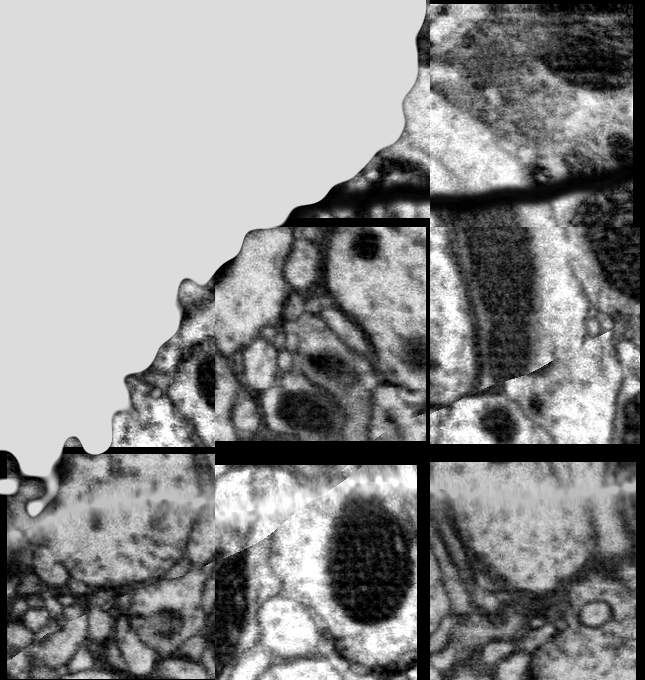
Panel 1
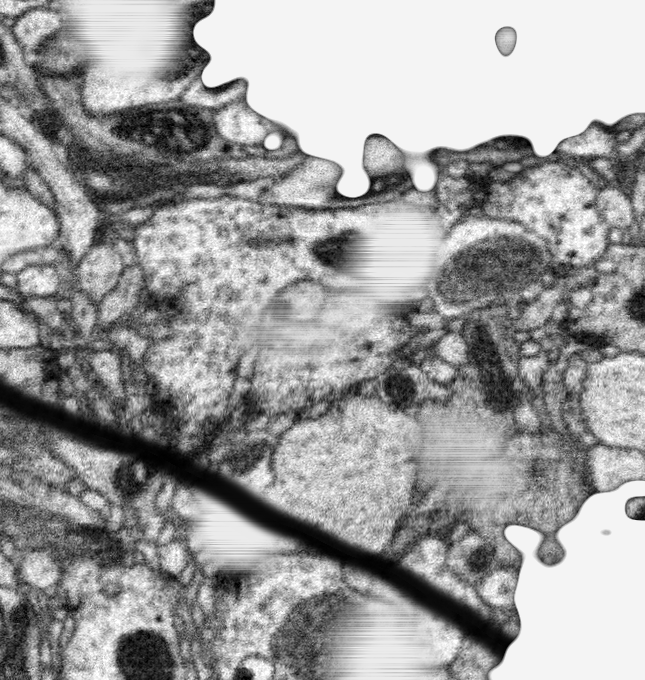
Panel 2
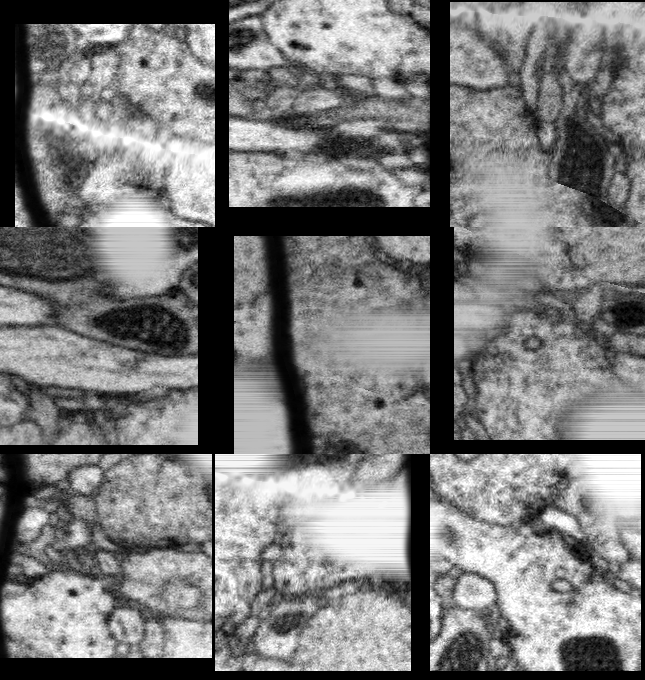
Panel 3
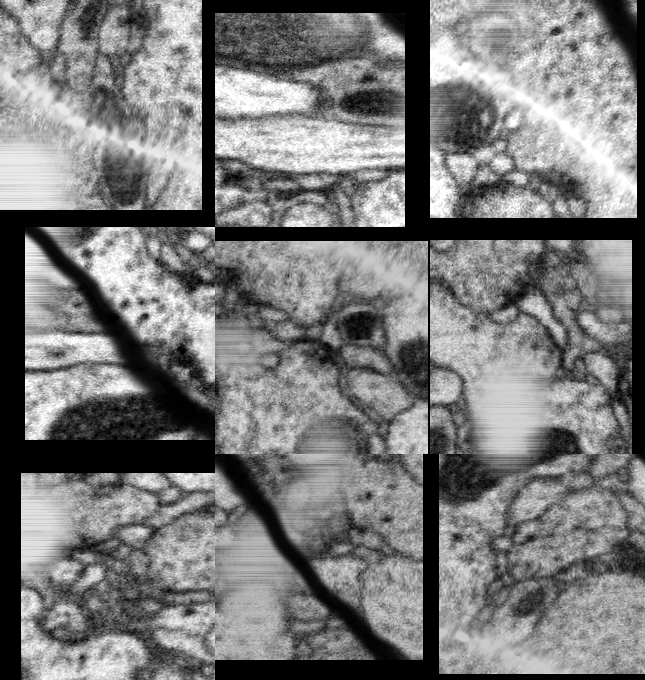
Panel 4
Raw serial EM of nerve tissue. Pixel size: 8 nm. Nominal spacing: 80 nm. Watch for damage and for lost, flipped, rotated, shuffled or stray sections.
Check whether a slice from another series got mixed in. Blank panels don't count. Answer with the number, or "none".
1

